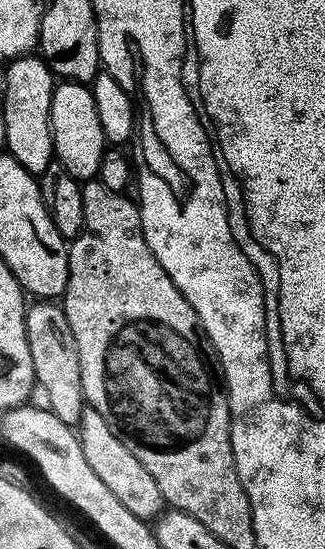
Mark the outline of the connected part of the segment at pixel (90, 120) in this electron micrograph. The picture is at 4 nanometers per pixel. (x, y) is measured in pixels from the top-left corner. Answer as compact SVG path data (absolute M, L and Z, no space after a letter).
M74 82L56 83L55 91L51 94L51 137L55 147L54 159L72 178L78 182L86 182L98 177L101 158L105 151L105 141L101 130L101 122L97 118L97 106L93 102L93 94L88 85Z

